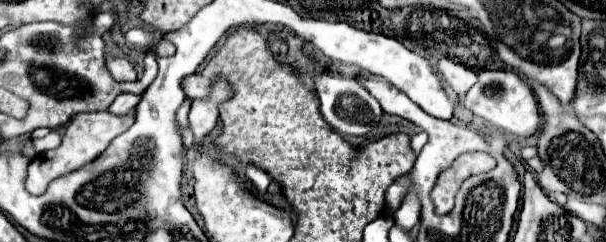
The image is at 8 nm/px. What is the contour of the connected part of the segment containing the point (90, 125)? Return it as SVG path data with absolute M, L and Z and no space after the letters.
M135 108L123 116L115 116L111 112L91 112L91 114L77 114L69 120L69 124L65 126L65 134L61 138L61 146L49 152L43 152L41 156L37 156L27 172L27 180L25 186L31 194L41 194L45 192L45 188L49 186L51 180L69 174L89 162L93 162L99 154L105 152L105 148L111 144L113 138L117 138L119 134L123 134L133 122L135 122Z

